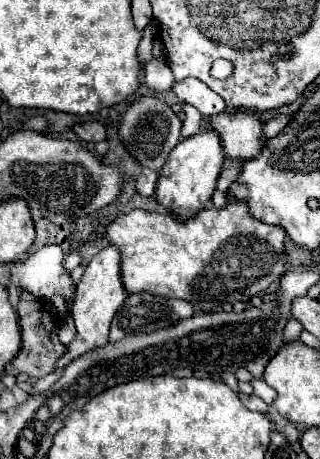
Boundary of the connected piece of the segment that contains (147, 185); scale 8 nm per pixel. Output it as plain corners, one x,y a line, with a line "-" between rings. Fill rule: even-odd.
144,168
144,170
142,170
142,174
140,174
140,176
138,176
138,180
136,180
136,190
138,190
138,194
148,196
148,198
150,198
150,196
154,196
156,180
158,180
158,172

